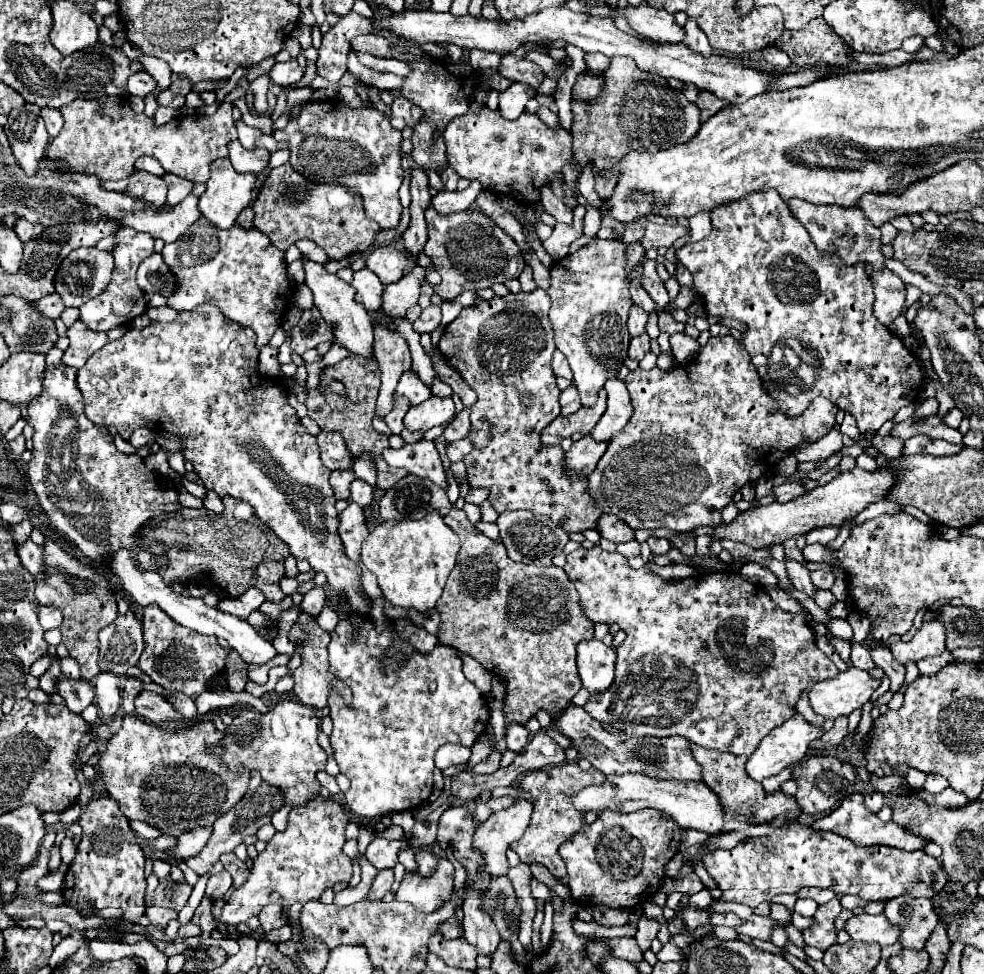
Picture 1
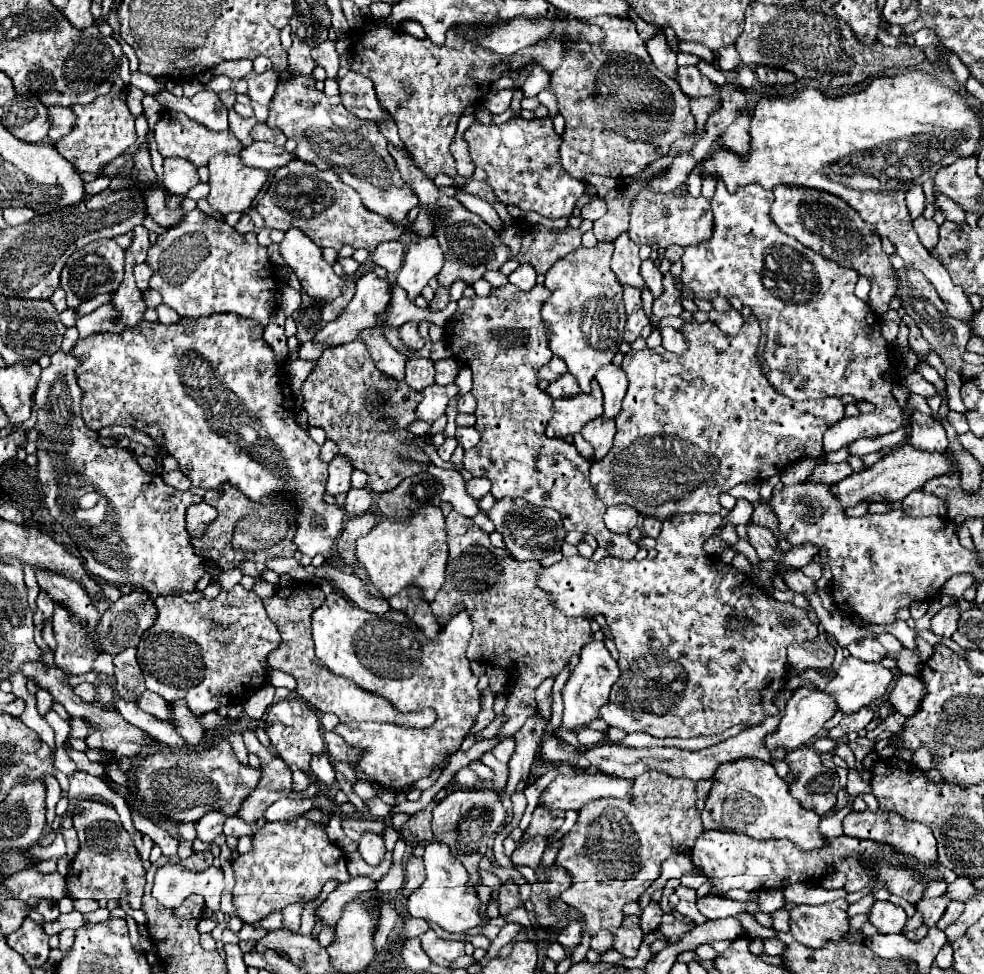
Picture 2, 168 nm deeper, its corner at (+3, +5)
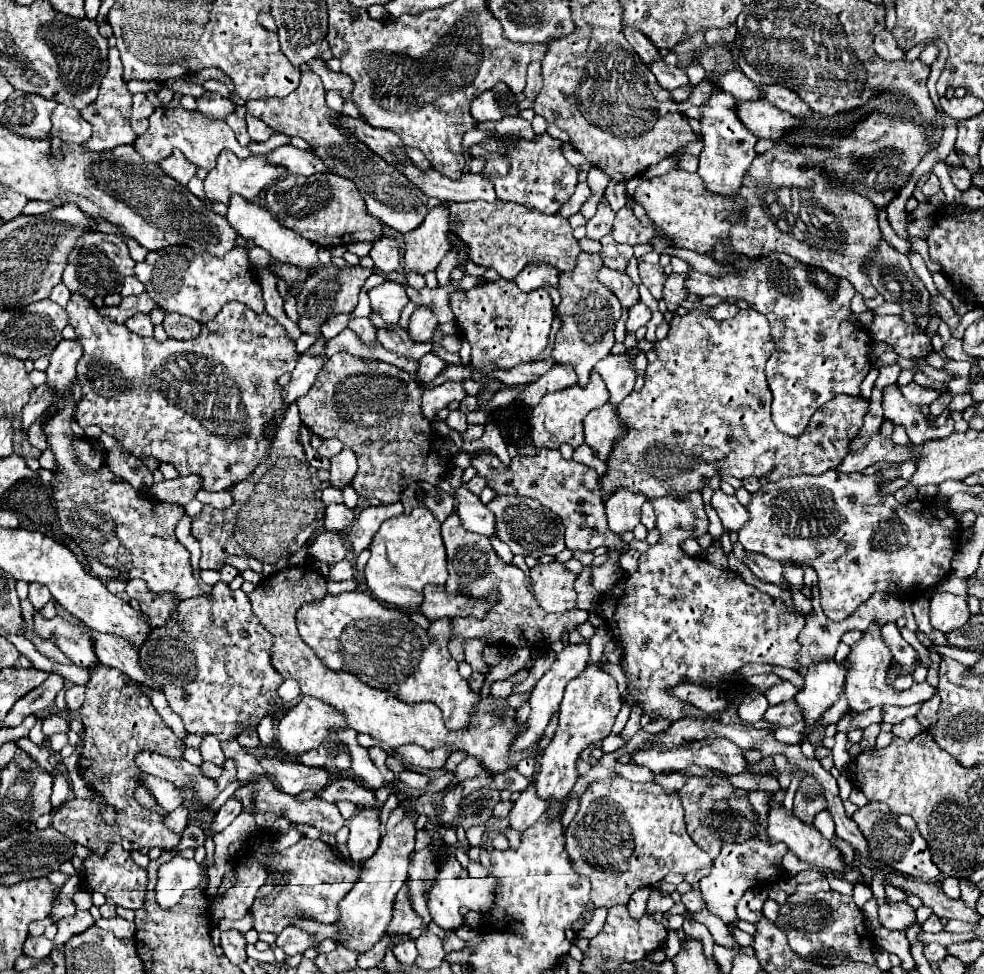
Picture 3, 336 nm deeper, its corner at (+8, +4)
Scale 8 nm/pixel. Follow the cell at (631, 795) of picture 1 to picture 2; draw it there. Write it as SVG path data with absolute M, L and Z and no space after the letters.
M606 773L592 775L558 775L540 795L538 805L548 805L548 809L560 811L580 811L586 803L600 797L628 799L632 789L632 779L608 777Z

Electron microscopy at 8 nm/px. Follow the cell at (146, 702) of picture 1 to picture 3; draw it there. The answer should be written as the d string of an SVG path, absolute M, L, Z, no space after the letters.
M213 734L203 736L203 742L201 742L199 750L201 750L201 756L203 756L205 762L213 762L217 766L225 764L225 756L223 756L223 750L219 746L219 738L215 738Z

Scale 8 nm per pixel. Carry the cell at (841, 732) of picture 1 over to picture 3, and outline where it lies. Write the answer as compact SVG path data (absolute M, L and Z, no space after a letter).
M871 708L867 712L847 712L837 722L837 730L847 734L847 732L857 730L857 728L867 728L873 722L881 722L881 708Z

